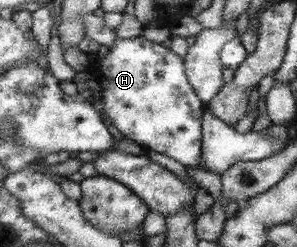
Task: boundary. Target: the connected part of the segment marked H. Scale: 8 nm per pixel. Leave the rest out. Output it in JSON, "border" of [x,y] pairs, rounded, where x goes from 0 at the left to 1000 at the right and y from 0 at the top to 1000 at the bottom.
{"border":[[[468,142],[455,154],[394,154],[370,206],[340,239],[330,279],[337,312],[340,385],[347,385],[347,470],[360,470],[380,502],[380,534],[407,543],[434,567],[488,595],[502,611],[529,615],[582,640],[616,672],[684,684],[677,656],[687,640],[684,607],[684,482],[697,437],[650,352],[630,332],[616,235],[582,219],[576,202],[549,194],[542,178],[488,162]]]}

